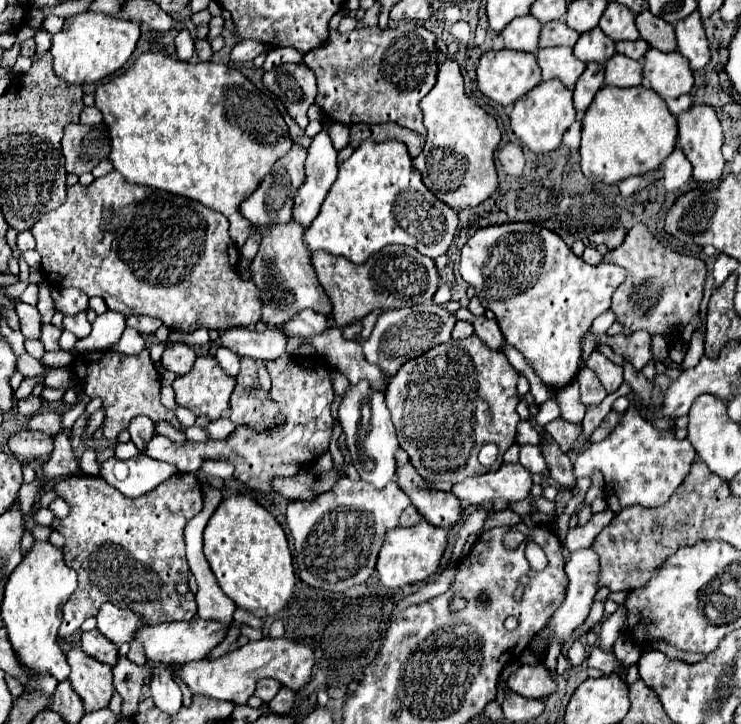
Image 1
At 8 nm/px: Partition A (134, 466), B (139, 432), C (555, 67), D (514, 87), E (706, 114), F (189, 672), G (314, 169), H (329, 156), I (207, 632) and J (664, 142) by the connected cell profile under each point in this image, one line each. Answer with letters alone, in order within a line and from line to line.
A
B
C
D
E
F
G H
I
J

